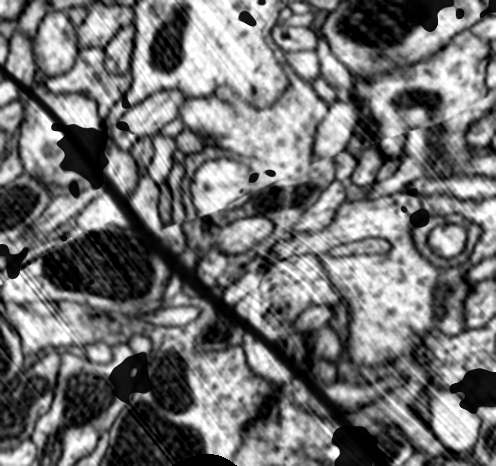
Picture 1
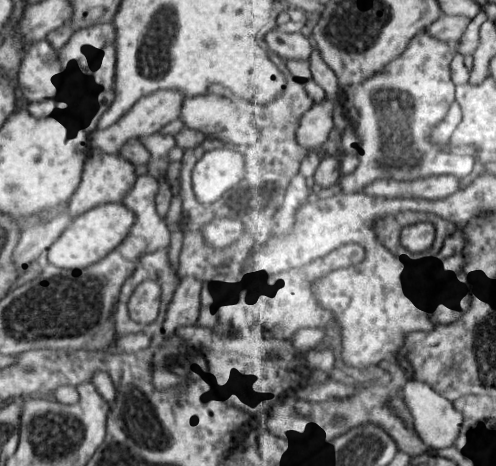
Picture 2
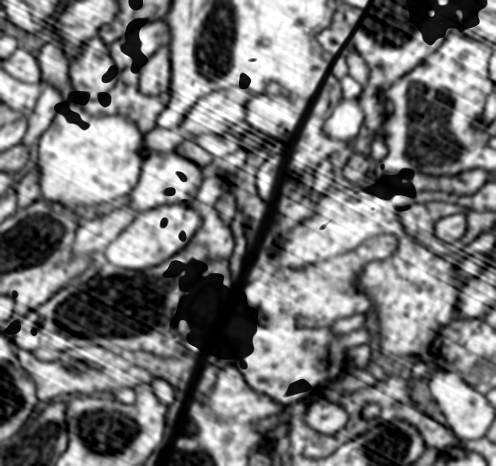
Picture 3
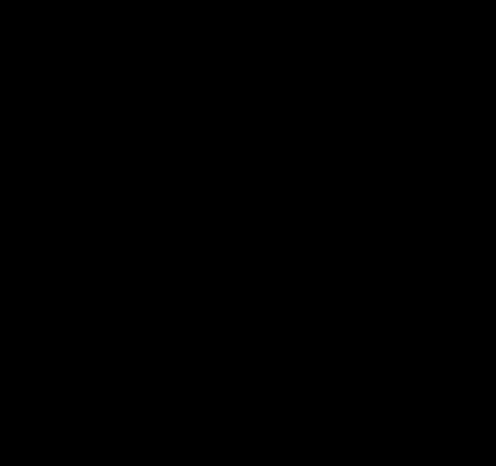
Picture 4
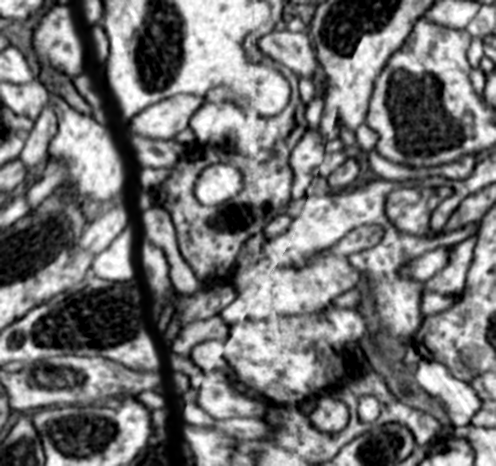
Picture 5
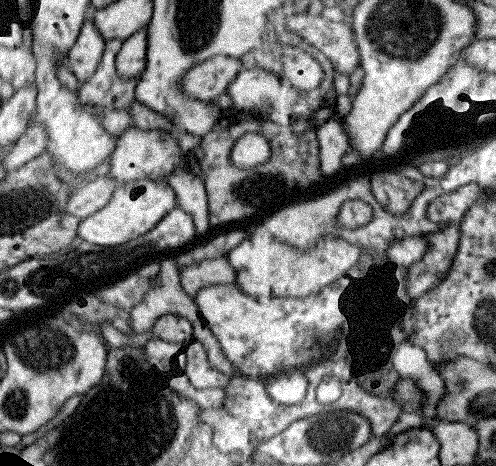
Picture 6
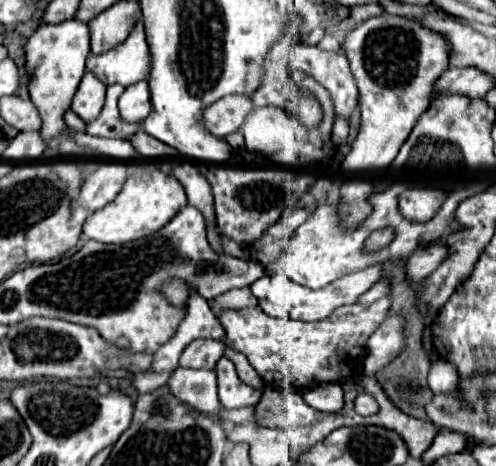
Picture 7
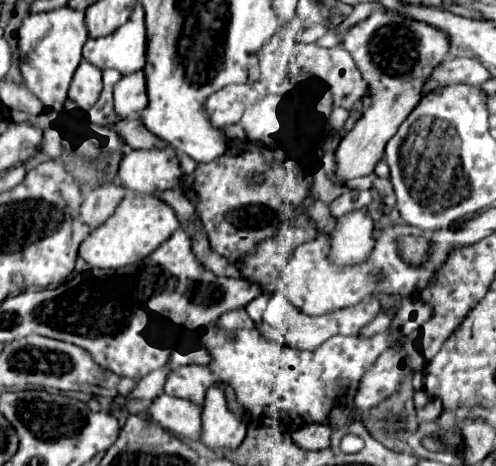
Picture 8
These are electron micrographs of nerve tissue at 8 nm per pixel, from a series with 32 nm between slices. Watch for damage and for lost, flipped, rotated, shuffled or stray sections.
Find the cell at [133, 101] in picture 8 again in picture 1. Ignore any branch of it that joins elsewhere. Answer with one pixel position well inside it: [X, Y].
[120, 53]

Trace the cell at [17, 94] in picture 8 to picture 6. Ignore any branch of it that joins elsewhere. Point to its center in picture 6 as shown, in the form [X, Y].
[20, 67]

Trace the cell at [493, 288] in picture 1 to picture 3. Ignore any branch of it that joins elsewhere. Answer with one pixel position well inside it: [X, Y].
[479, 295]

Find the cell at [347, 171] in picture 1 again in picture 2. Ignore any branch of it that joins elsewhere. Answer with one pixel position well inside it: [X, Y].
[308, 165]

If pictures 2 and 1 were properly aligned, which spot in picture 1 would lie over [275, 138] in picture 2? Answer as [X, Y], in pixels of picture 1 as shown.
[287, 154]

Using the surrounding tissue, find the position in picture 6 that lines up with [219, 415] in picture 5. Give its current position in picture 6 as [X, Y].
[198, 384]

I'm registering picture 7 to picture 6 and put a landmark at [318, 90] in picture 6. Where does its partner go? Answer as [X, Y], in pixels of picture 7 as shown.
[322, 131]

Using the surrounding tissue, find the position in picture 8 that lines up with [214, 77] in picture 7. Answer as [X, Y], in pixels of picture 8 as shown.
[215, 67]

